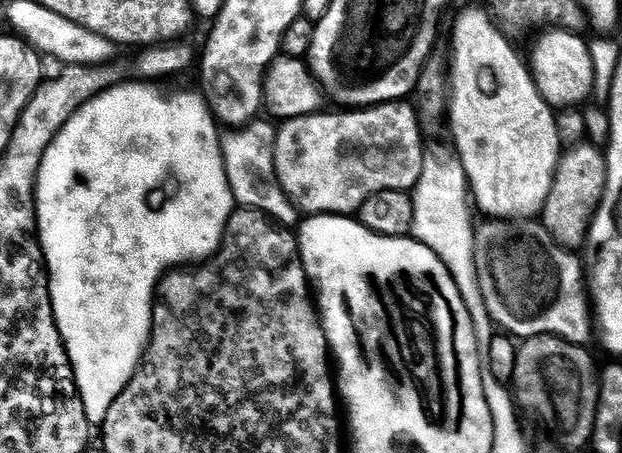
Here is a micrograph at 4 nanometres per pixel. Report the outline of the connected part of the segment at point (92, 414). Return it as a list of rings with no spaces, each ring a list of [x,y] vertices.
[[[128,82],[125,84],[119,84],[117,87],[111,88],[107,92],[103,92],[100,96],[95,96],[85,106],[81,106],[75,111],[73,118],[69,118],[69,120],[65,122],[63,128],[60,129],[57,135],[55,135],[50,146],[45,150],[43,161],[39,166],[39,174],[35,179],[35,223],[37,225],[37,239],[39,241],[39,246],[42,249],[45,271],[49,277],[51,310],[52,314],[55,316],[55,326],[59,331],[59,337],[63,340],[63,346],[67,351],[67,357],[71,363],[71,375],[73,377],[73,383],[77,389],[78,403],[85,406],[85,418],[92,424],[92,426],[101,426],[105,422],[105,414],[109,414],[109,406],[113,406],[113,402],[119,397],[121,390],[123,390],[127,383],[131,381],[133,374],[139,368],[139,362],[143,358],[143,352],[147,348],[147,343],[151,341],[151,310],[159,281],[163,279],[168,270],[174,269],[176,266],[187,266],[192,262],[203,262],[214,256],[223,243],[223,232],[227,229],[227,223],[229,222],[231,213],[236,211],[237,208],[235,195],[229,186],[229,178],[225,174],[221,132],[218,132],[220,129],[217,127],[217,121],[215,117],[211,115],[211,110],[208,108],[206,100],[203,99],[202,91],[195,90],[195,92],[163,93],[159,88],[162,87],[156,86],[151,82]]]

